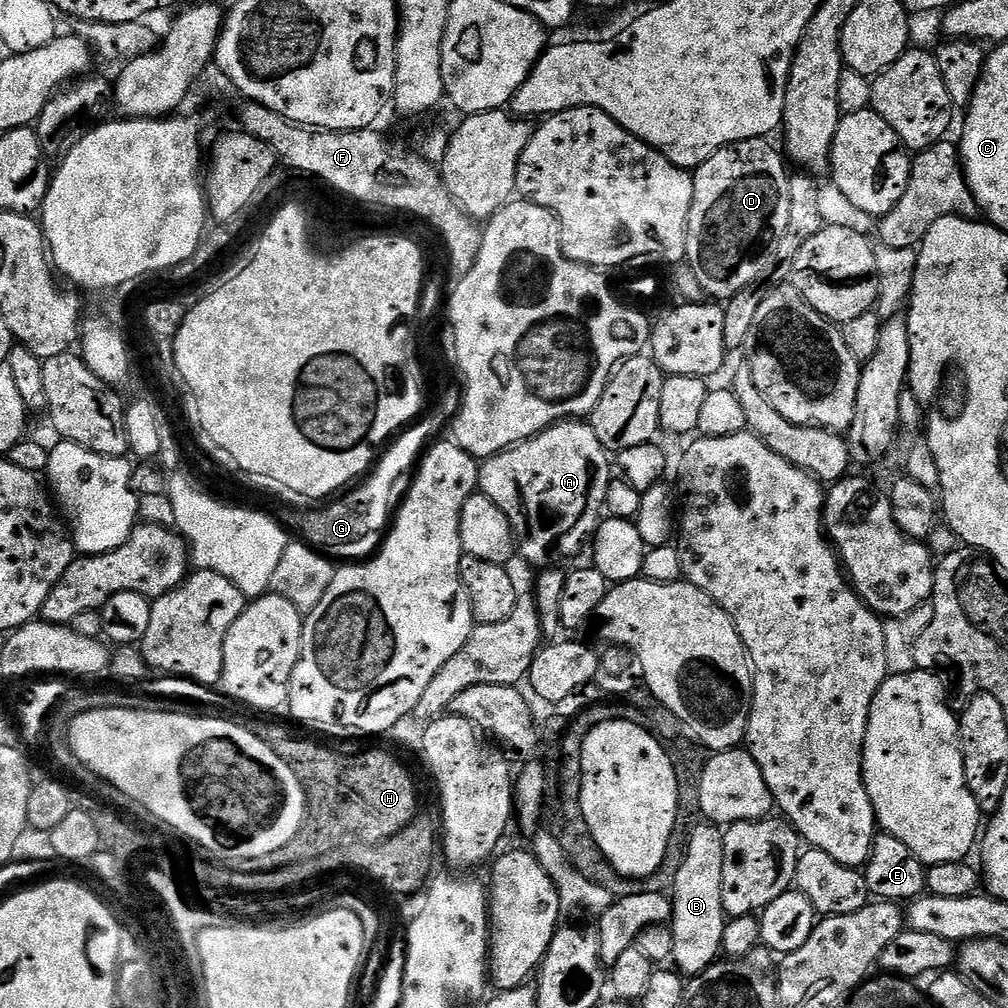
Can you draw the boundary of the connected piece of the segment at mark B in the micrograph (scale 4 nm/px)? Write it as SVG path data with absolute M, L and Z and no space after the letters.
M700 822L693 830L692 837L687 837L684 861L670 889L670 927L674 934L674 954L671 963L688 978L699 976L722 956L722 934L726 923L722 906L723 845L724 833L717 825Z

